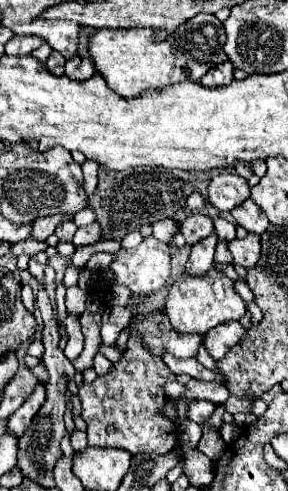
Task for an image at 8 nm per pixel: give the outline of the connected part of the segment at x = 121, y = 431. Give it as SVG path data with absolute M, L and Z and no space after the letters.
M133 332L127 342L123 358L113 364L111 372L97 376L91 384L79 386L83 402L81 418L87 422L89 446L123 448L131 454L167 454L177 446L179 424L169 420L161 408L165 398L165 384L173 382L175 374L161 362L159 356L149 354L143 336Z

